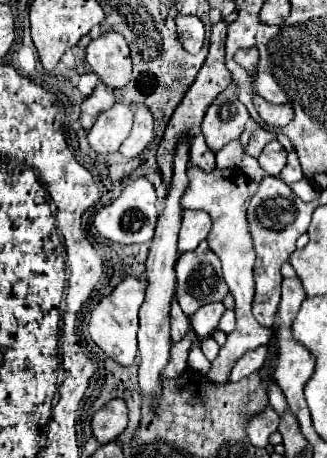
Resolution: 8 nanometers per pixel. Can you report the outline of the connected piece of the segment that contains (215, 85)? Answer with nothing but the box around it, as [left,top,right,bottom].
[157,19,231,183]

